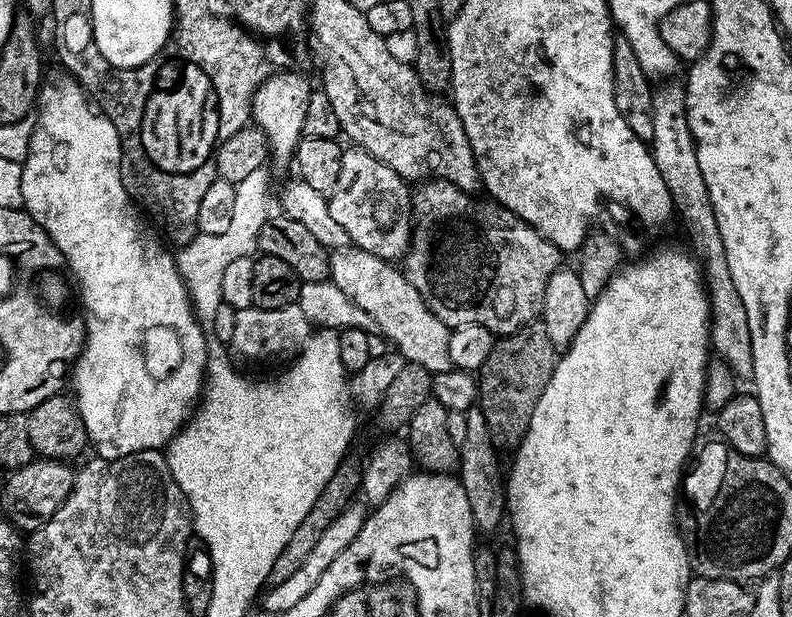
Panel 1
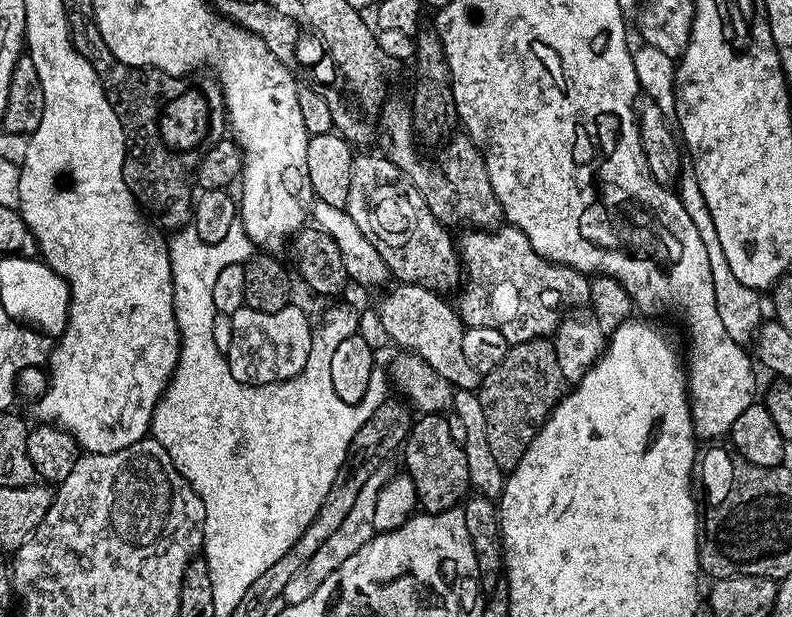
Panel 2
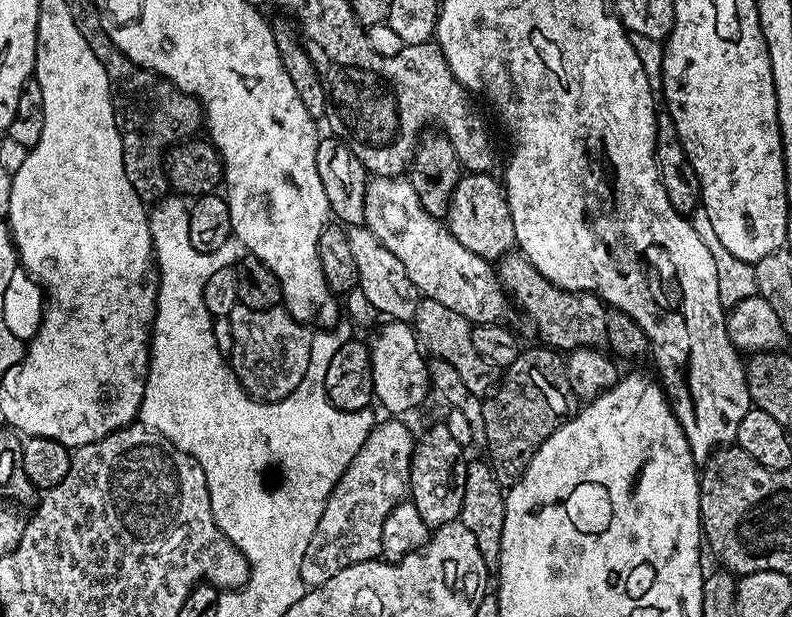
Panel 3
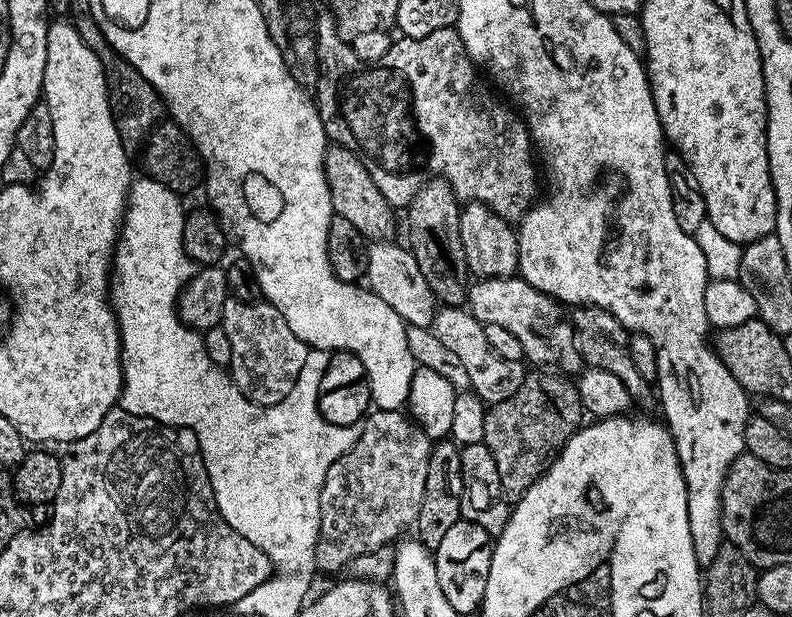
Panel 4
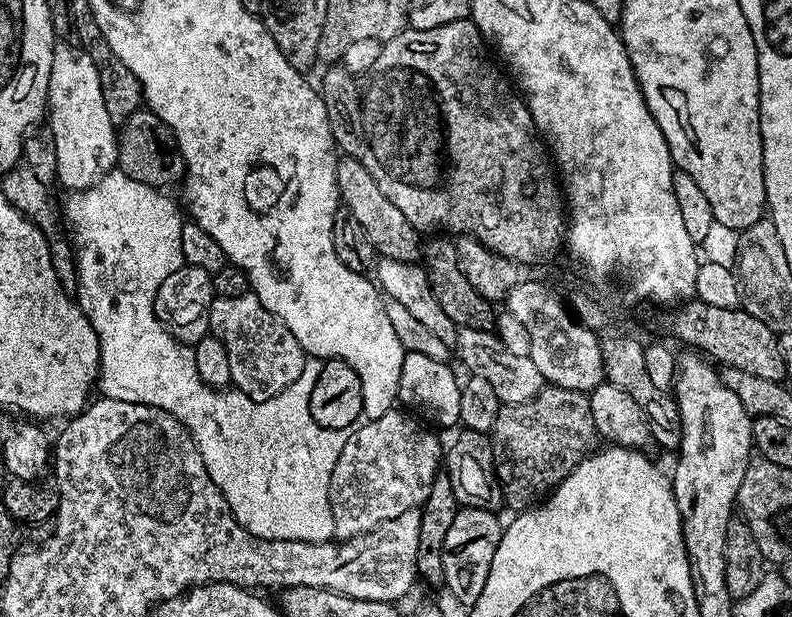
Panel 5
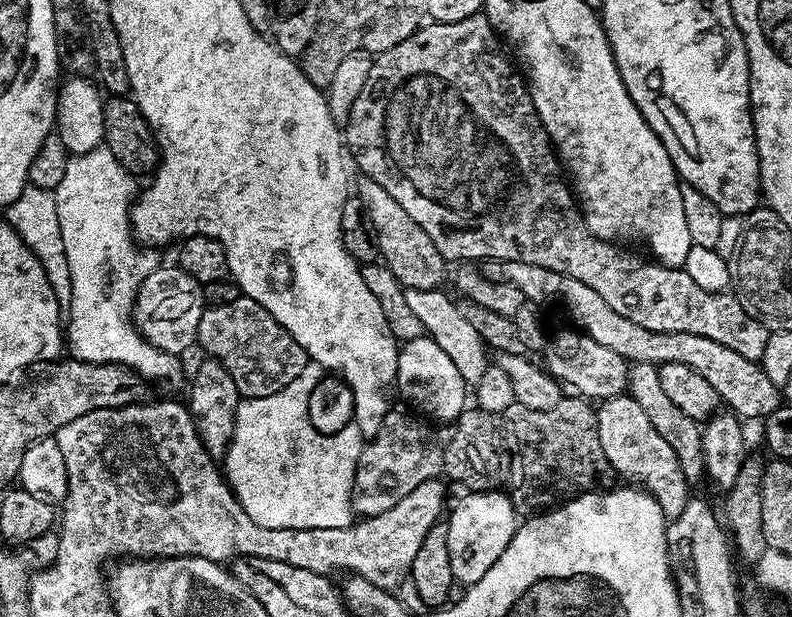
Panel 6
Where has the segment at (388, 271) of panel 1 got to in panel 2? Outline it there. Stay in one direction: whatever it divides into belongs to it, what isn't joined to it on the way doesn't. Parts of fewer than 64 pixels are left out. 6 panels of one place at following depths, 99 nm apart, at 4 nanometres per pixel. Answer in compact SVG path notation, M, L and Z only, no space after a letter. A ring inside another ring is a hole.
M417 284L395 285L397 288L378 304L382 323L386 326L386 334L389 335L393 345L401 344L401 349L411 350L421 356L442 378L446 378L452 384L453 389L470 388L479 389L482 379L481 373L465 357L462 350L463 334L466 325L460 319L459 311L447 304L441 293L423 288Z

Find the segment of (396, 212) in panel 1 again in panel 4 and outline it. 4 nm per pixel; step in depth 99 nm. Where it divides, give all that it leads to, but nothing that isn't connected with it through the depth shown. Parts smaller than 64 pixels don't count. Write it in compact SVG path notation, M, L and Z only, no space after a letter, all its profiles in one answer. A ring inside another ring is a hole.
M519 275L493 280L476 278L473 281L466 288L466 307L479 324L493 323L510 330L522 344L529 365L547 366L564 374L581 371L580 351L576 349L576 330L567 319L560 320L562 308L553 297L530 286L530 282L521 280Z

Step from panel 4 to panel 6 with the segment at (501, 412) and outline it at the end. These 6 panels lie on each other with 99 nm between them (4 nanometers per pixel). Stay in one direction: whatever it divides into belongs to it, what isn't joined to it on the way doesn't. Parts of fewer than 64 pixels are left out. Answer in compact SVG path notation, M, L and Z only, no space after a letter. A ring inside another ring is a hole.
M576 394L565 395L558 406L550 406L550 410L530 410L513 406L503 413L502 420L508 423L508 452L512 461L507 461L506 472L512 479L510 495L517 509L532 507L532 510L548 510L559 505L565 498L571 498L582 492L593 491L610 476L612 467L602 450L602 442L598 442L596 429L596 408L587 399Z

